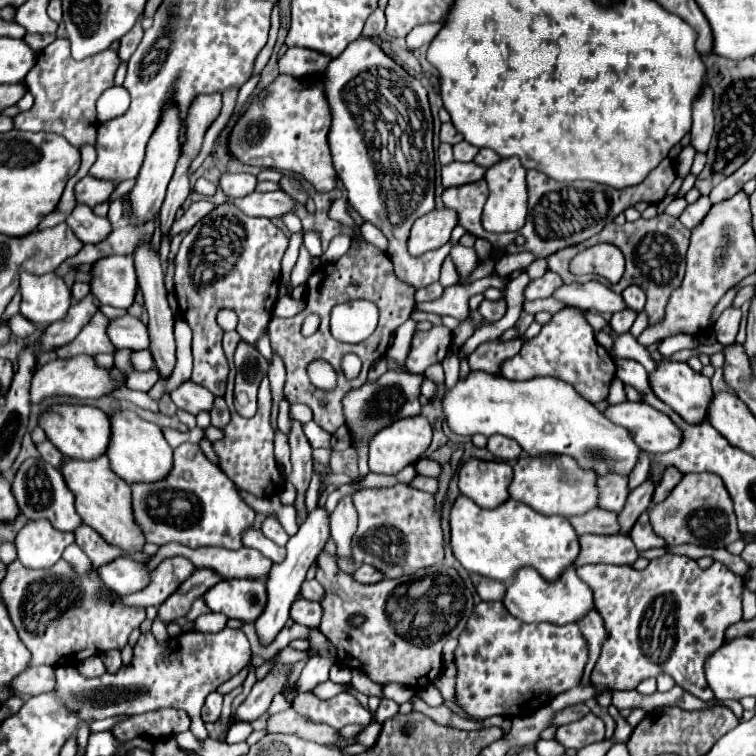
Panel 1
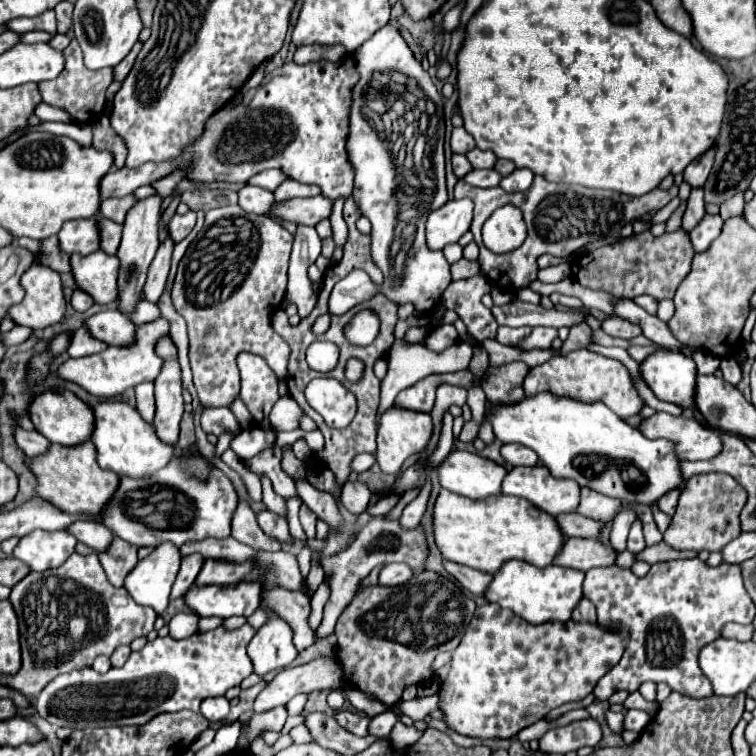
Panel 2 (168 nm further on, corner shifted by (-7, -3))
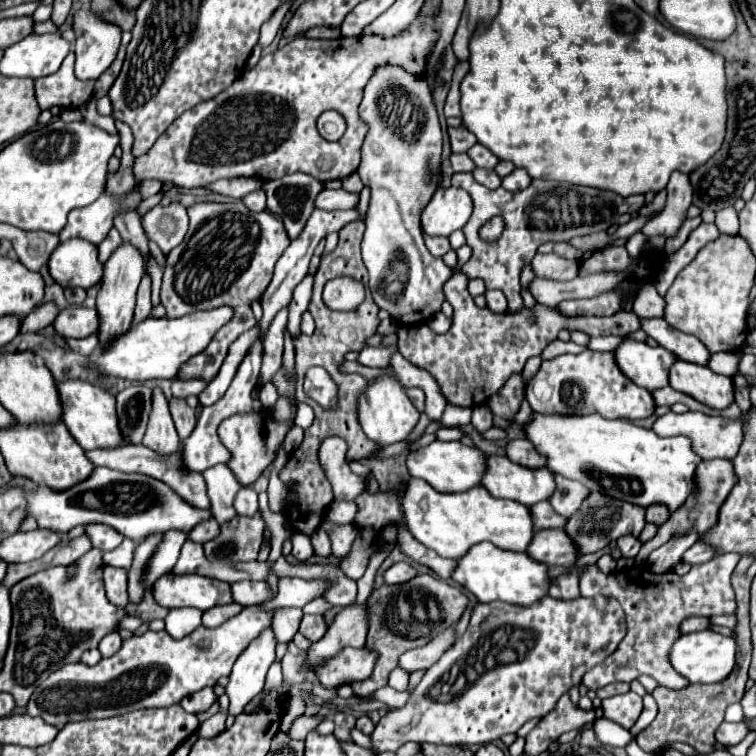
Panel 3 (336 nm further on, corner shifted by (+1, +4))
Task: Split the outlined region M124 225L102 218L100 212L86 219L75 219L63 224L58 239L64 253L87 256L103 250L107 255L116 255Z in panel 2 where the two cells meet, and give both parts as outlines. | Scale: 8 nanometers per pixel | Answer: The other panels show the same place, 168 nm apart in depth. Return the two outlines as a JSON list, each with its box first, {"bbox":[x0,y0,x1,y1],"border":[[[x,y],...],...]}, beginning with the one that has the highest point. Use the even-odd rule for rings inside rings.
[{"bbox":[58,212,102,256],"border":[[[98,212],[91,218],[67,221],[58,234],[60,249],[69,256],[73,253],[87,256],[100,250],[100,219],[102,215]]]},{"bbox":[99,218,124,255],"border":[[[102,218],[99,220],[99,229],[101,238],[100,250],[103,250],[107,255],[116,255],[122,239],[124,225]]]}]

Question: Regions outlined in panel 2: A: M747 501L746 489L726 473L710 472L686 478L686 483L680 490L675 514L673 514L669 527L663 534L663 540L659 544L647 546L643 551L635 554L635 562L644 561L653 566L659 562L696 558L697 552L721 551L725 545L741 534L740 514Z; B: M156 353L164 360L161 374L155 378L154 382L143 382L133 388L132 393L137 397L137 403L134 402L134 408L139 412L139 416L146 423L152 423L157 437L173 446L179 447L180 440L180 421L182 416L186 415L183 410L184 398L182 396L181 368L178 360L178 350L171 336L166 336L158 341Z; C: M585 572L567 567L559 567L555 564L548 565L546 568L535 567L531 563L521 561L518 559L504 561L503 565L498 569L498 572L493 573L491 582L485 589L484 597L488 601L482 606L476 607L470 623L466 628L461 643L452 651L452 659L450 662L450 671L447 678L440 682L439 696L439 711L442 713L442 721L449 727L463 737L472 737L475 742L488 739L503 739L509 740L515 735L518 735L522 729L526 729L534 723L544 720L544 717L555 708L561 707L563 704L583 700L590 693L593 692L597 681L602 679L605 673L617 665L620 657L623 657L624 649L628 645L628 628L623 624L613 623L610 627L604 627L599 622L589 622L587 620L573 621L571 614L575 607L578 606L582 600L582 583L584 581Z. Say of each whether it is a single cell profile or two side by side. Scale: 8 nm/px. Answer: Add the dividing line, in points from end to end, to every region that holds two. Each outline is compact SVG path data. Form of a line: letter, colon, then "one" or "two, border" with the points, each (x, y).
A: two, border (663, 540), (677, 550), (687, 549), (696, 552)
B: two, border (154, 382), (155, 411), (152, 422)
C: two, border (488, 602), (509, 608), (533, 624), (554, 619), (571, 619)

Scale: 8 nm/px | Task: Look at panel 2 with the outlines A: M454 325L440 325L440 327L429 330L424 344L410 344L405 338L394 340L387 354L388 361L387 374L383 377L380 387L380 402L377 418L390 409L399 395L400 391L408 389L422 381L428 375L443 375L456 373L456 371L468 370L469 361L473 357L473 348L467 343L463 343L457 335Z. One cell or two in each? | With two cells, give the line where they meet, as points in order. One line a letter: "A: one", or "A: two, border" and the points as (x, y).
A: two, border (458, 341), (455, 341), (441, 351), (432, 350), (423, 344)

